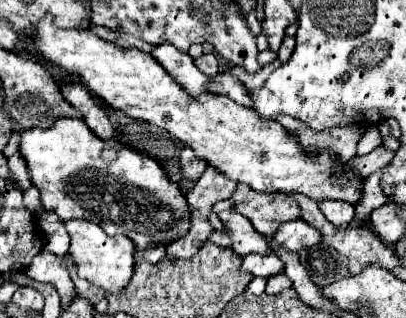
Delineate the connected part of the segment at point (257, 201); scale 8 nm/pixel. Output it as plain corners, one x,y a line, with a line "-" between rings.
239,183
235,193
227,201
217,203
217,213
223,209
245,215
253,223
253,227
265,237
275,235
281,223
301,217
299,205
287,195
259,195
257,191
251,191
251,187
247,187
245,183

